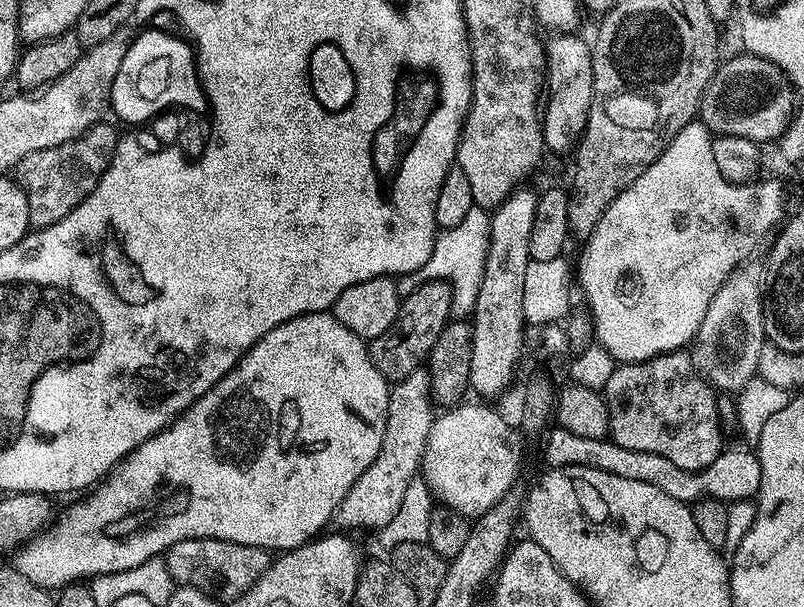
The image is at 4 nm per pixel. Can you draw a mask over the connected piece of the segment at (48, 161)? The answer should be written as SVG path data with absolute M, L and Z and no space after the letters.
M109 122L95 124L78 138L70 142L62 142L62 146L50 146L46 150L34 150L34 154L26 154L14 169L14 179L26 194L26 202L30 206L29 225L33 229L54 226L74 206L78 206L98 186L104 171L110 166L110 158L114 158L116 144L122 139L121 133Z

